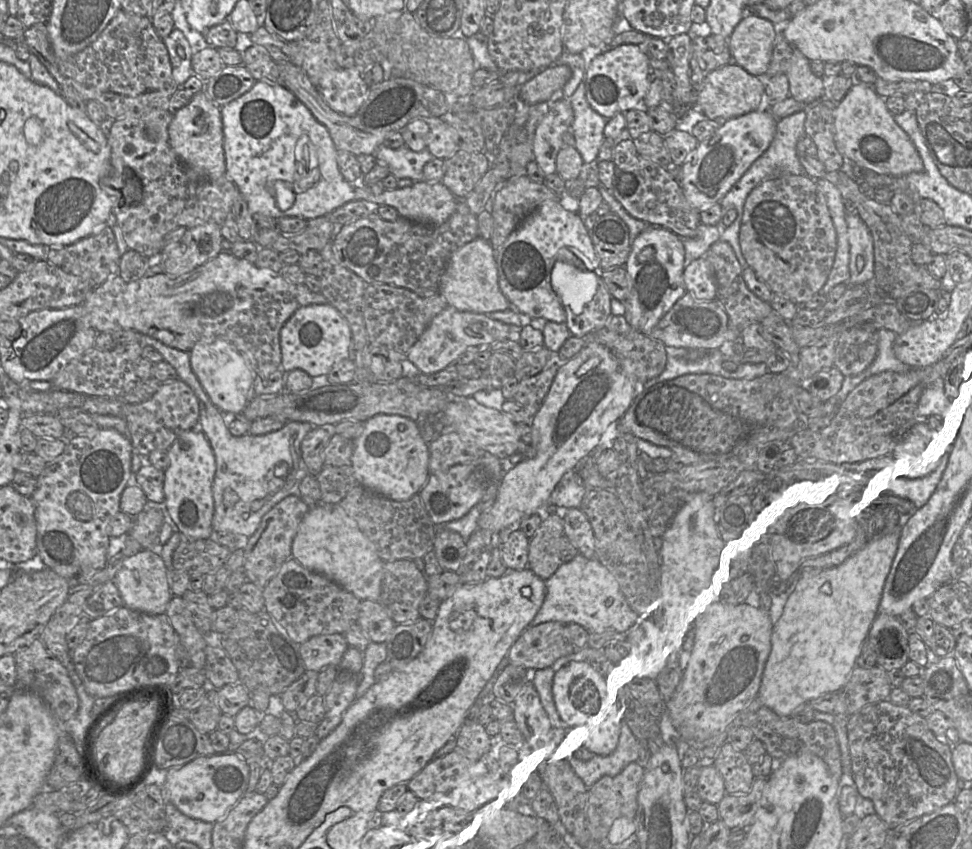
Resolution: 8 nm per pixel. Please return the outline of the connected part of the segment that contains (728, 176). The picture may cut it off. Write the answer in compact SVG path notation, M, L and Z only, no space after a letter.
M769 110L752 111L719 123L714 134L698 143L682 167L680 185L688 202L702 212L721 200L769 147L777 120Z

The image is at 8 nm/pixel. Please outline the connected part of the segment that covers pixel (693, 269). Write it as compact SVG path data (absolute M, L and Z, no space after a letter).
M705 257L693 260L684 268L686 291L702 301L713 301L717 298L717 287L714 272Z

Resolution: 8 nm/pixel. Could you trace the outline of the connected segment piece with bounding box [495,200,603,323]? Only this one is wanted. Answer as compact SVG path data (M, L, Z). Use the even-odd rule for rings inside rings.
M546 200L528 214L506 241L495 250L495 260L498 271L498 283L503 295L511 305L530 318L543 318L546 321L565 323L565 309L551 286L552 269L557 261L561 248L567 248L580 262L580 267L592 271L596 275L603 274L599 257L597 256L588 230L579 213L565 210L559 200Z

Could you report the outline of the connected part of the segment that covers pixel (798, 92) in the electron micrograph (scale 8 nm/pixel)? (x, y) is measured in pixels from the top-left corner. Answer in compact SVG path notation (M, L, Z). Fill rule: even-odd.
M793 47L791 64L786 72L790 97L805 106L824 98L822 78L811 71L810 60Z

